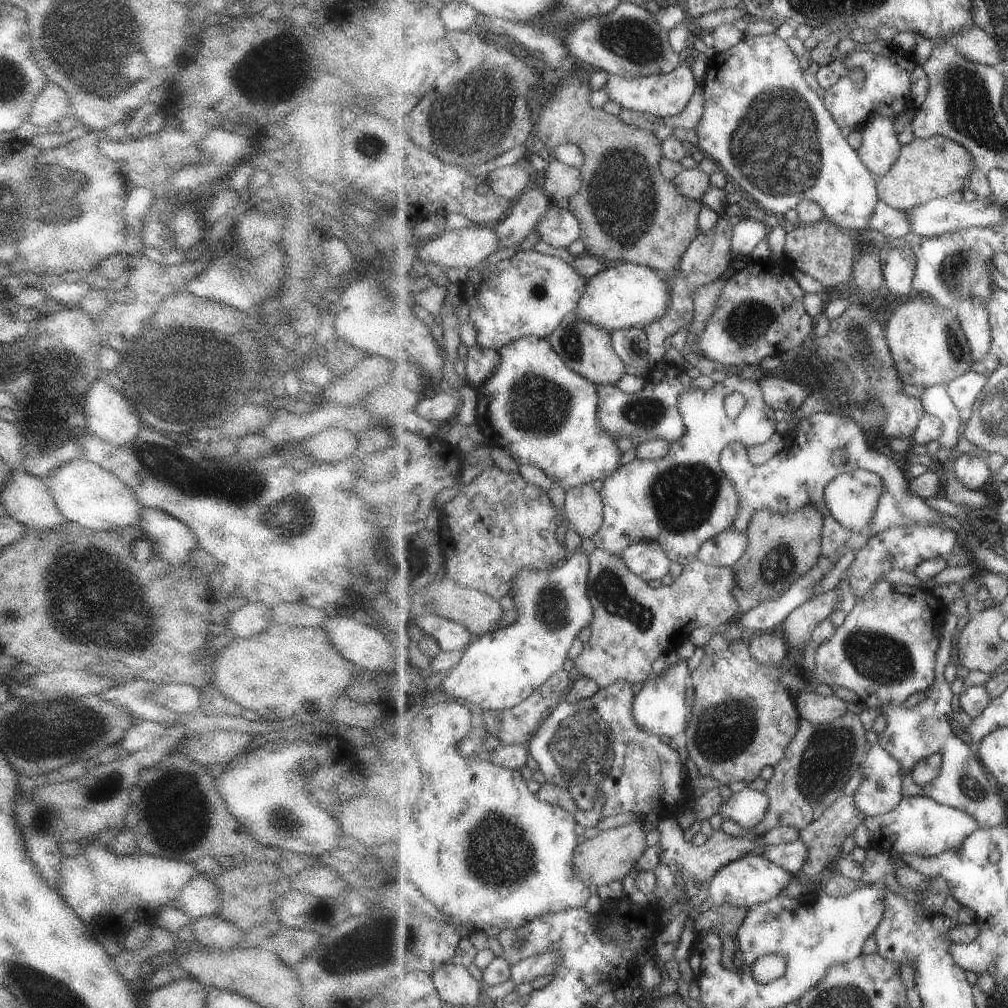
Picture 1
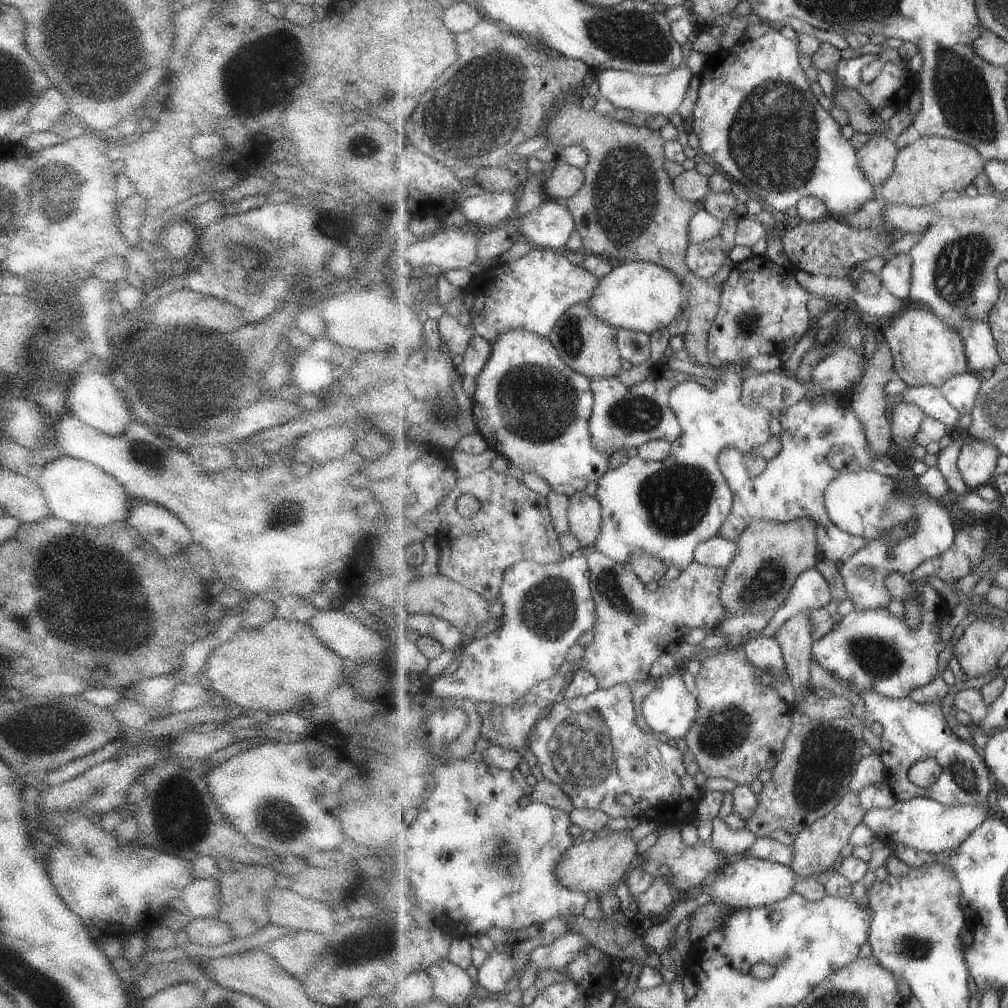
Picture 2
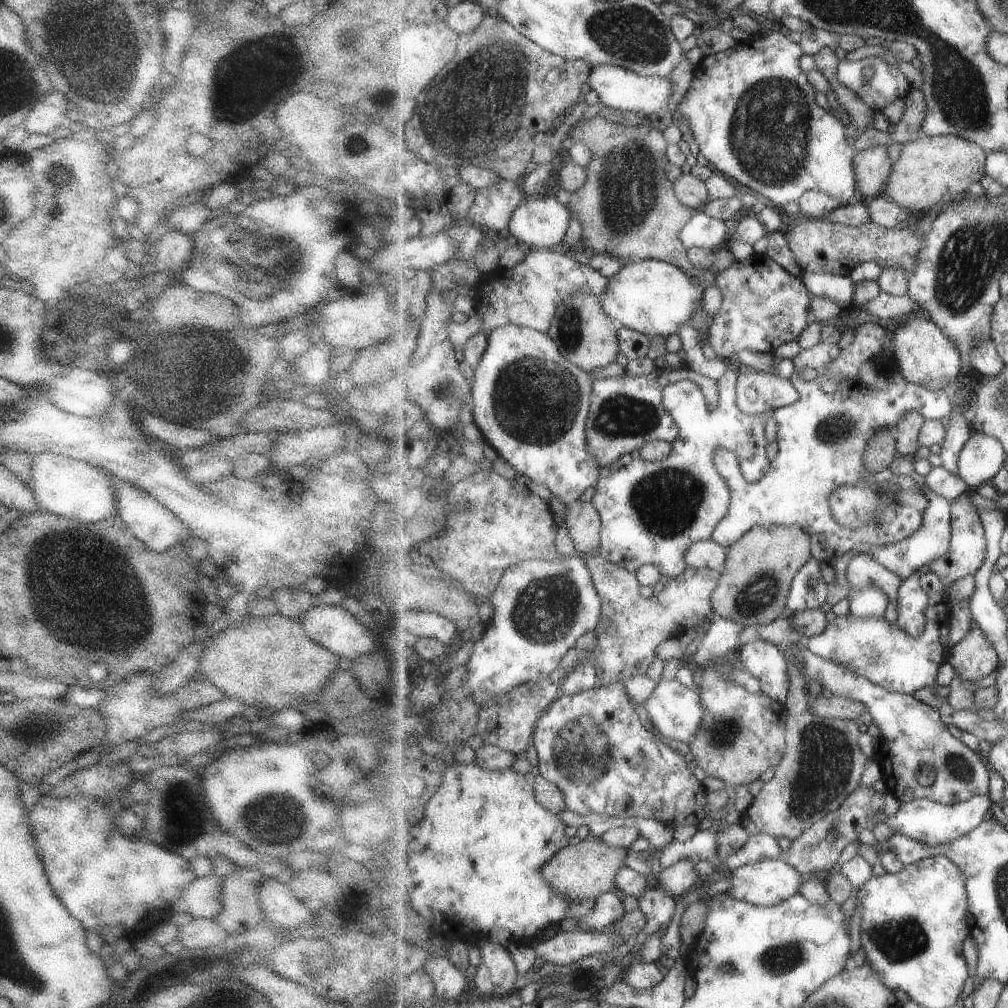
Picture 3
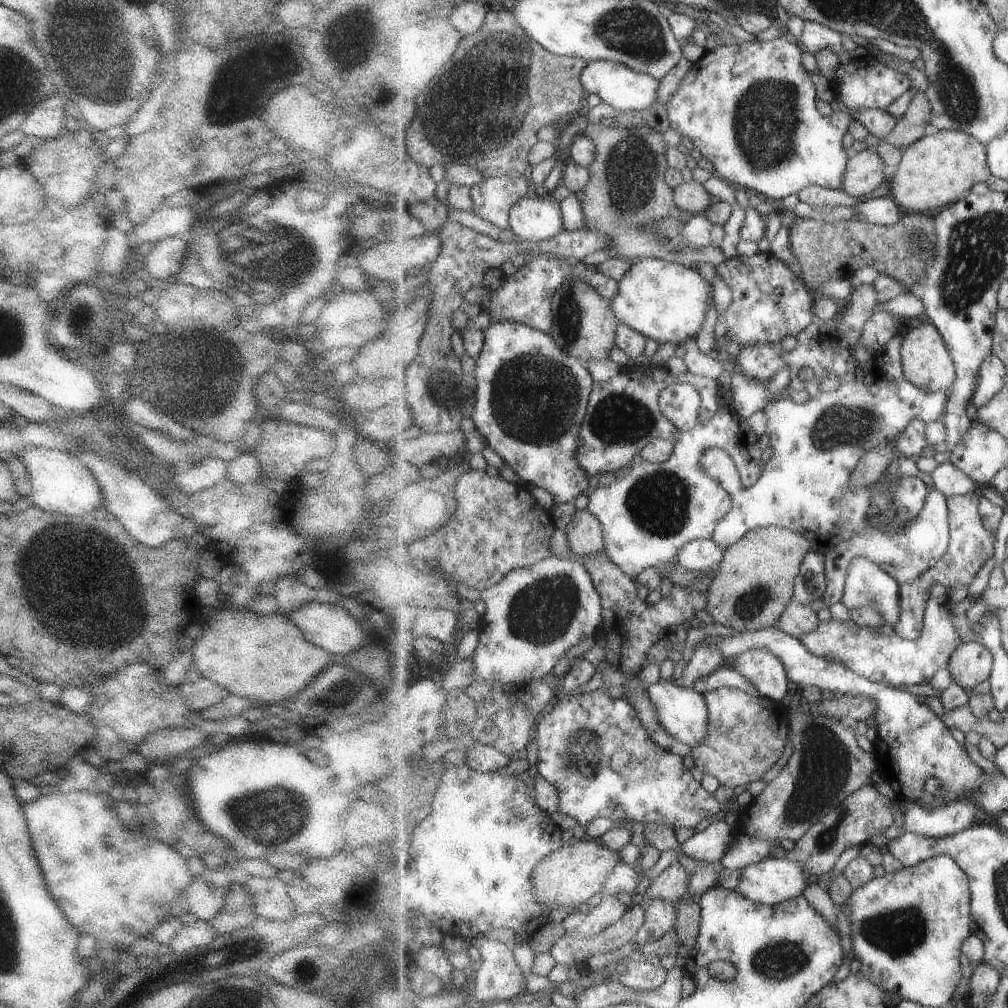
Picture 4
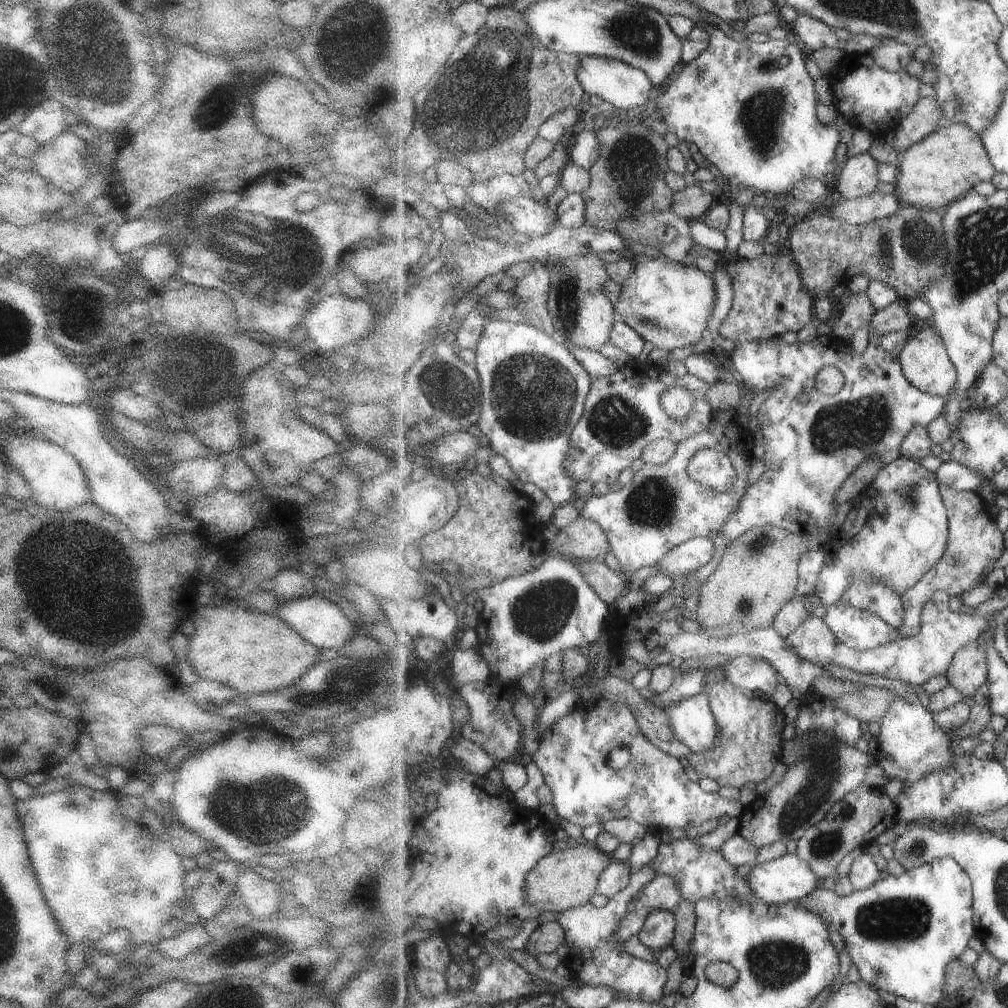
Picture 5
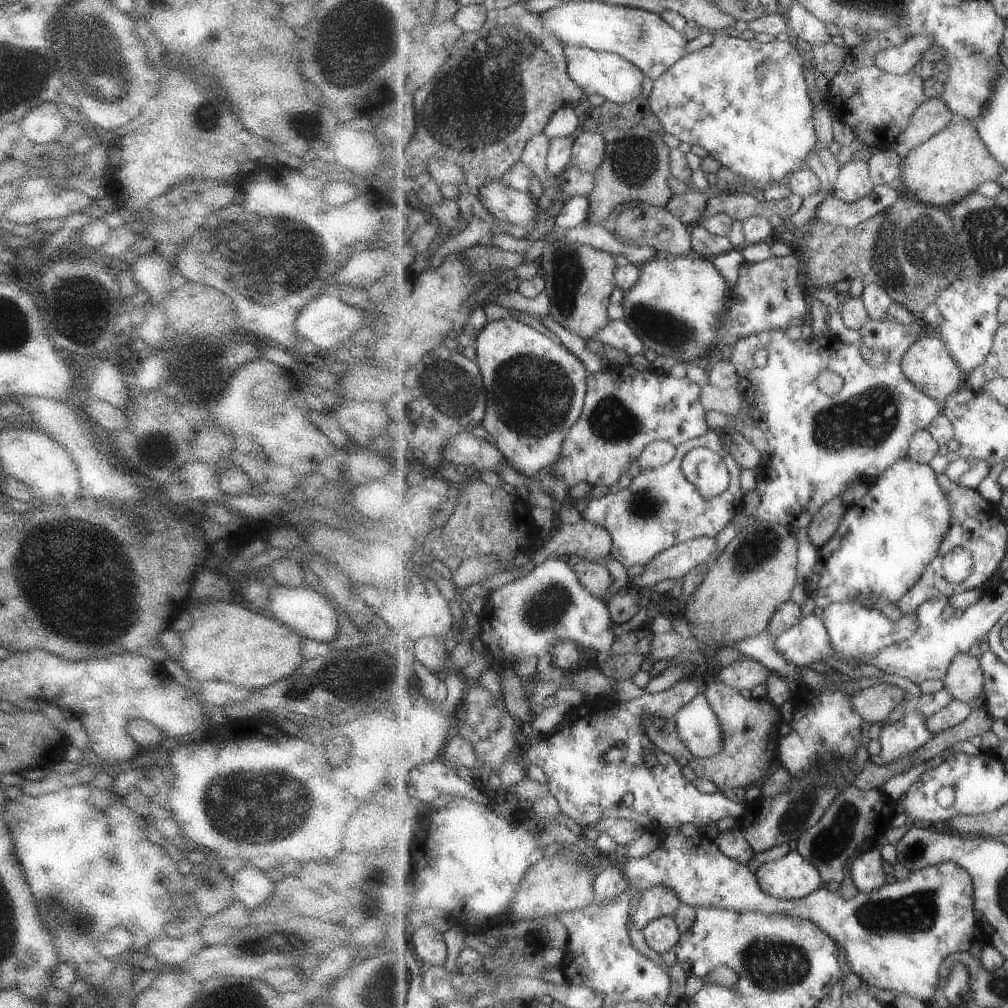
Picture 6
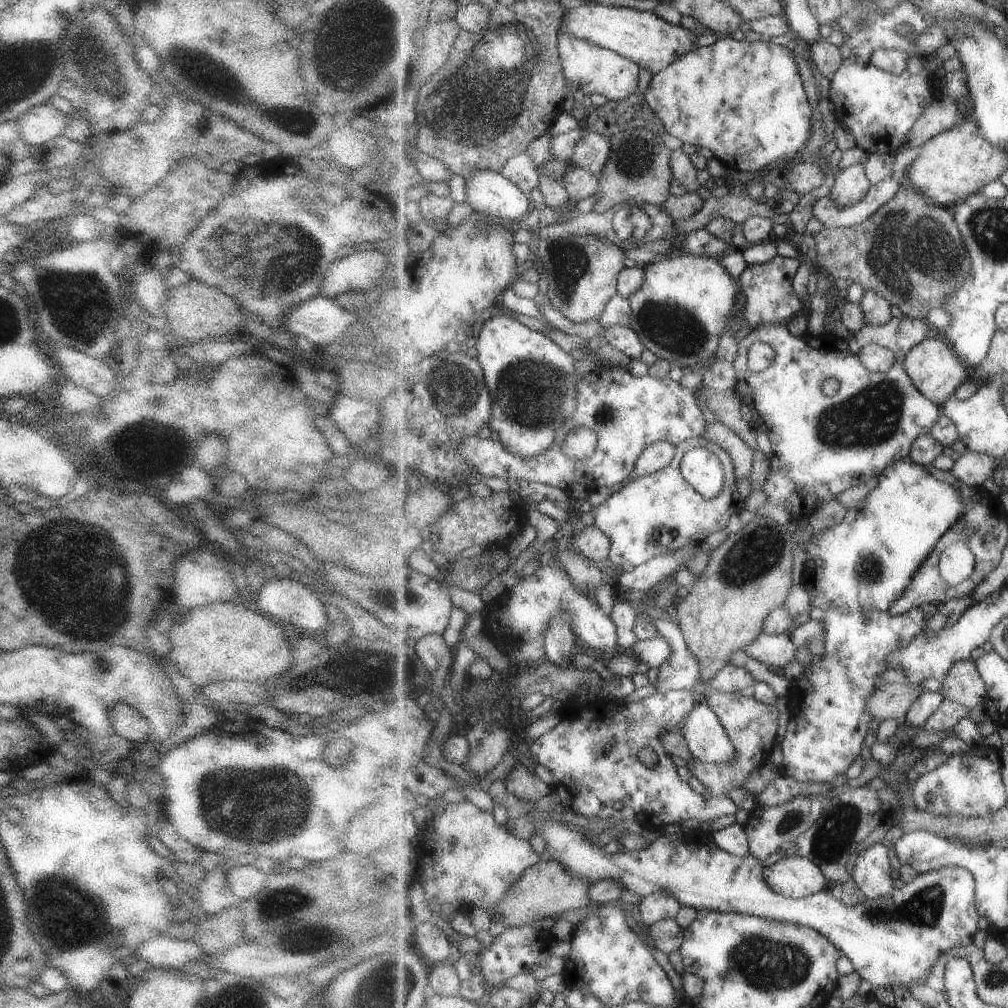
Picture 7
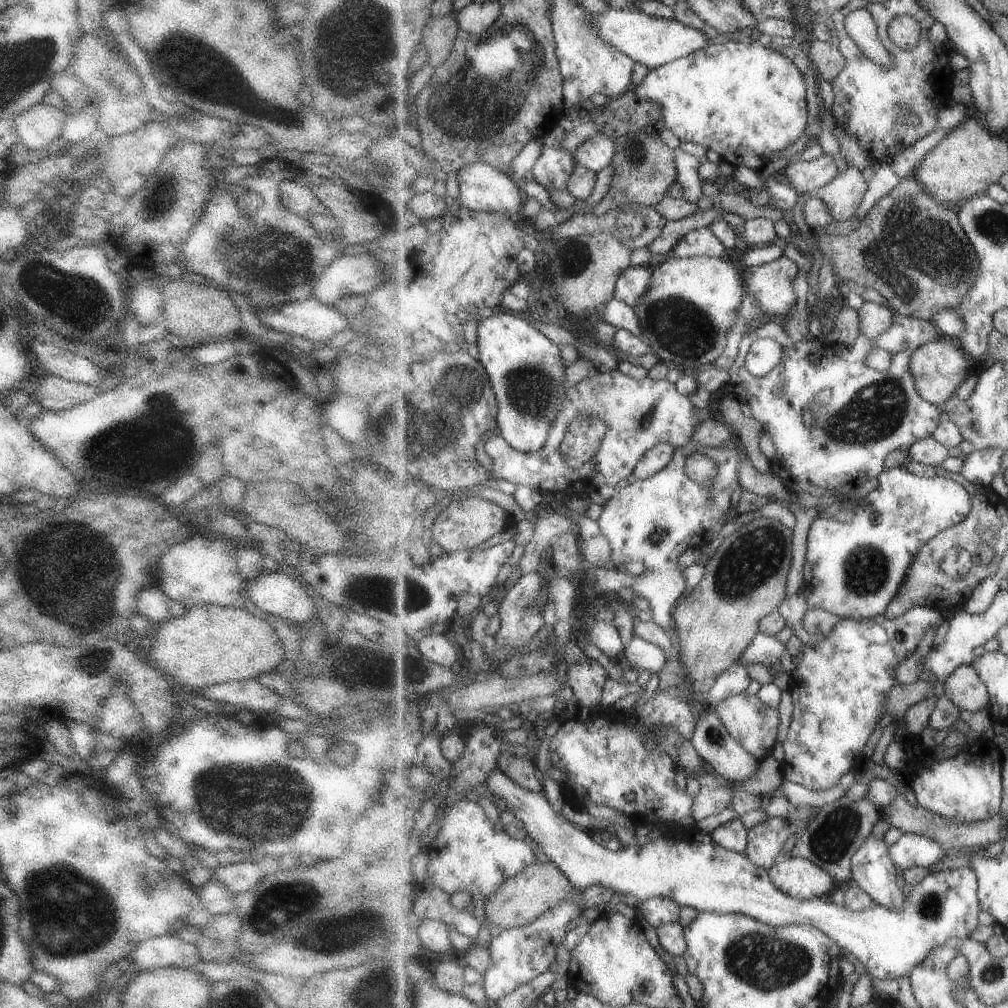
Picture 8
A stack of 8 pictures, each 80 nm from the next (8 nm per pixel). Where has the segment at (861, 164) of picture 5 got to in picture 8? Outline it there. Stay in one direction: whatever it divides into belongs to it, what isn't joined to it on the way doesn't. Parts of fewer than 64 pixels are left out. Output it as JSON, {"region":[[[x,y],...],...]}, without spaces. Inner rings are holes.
{"region":[[[848,167],[829,184],[814,190],[811,196],[824,200],[834,220],[843,222],[856,216],[868,186],[869,182],[863,176],[862,170]]]}

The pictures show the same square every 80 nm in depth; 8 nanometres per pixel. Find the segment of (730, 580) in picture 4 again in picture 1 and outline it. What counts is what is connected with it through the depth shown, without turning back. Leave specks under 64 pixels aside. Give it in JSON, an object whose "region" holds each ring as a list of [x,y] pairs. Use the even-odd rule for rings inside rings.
{"region":[[[804,505],[795,513],[775,514],[761,509],[746,529],[748,548],[733,565],[736,589],[733,594],[741,607],[741,614],[749,612],[762,602],[785,594],[792,584],[808,573],[822,555],[823,516],[813,505]]]}

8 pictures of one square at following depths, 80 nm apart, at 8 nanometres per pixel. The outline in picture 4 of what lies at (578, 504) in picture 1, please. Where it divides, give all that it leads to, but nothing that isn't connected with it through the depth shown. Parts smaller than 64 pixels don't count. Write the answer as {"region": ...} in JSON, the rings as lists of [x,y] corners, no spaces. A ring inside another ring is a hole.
{"region":[[[587,508],[575,513],[564,532],[571,555],[584,558],[603,554],[606,549],[601,521]]]}

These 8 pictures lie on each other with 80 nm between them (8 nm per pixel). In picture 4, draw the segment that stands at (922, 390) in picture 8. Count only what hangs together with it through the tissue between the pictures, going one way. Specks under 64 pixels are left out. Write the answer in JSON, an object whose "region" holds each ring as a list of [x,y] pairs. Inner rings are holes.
{"region":[[[923,319],[909,323],[902,332],[904,341],[901,354],[904,375],[922,389],[949,392],[956,381],[956,362],[940,330],[929,320]]]}

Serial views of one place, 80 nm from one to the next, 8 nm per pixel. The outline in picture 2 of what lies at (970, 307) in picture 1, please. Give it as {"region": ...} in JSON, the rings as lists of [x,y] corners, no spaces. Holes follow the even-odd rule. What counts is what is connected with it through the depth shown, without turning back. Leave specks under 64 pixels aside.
{"region":[[[966,319],[960,332],[964,336],[968,370],[971,373],[994,372],[1003,363],[988,319],[984,321]]]}

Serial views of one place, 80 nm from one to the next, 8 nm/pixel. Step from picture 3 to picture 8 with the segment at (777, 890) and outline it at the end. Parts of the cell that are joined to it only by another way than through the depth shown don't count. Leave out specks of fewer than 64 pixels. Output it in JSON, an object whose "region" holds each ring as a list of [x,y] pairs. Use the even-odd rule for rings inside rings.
{"region":[[[789,856],[768,870],[773,884],[785,894],[806,901],[817,897],[830,897],[844,885],[816,863],[803,857]]]}

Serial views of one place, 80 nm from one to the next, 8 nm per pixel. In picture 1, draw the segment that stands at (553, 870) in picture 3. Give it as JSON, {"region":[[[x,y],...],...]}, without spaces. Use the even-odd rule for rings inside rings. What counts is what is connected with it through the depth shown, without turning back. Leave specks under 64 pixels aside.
{"region":[[[637,822],[600,831],[592,839],[585,839],[580,845],[577,845],[575,852],[576,878],[581,879],[587,886],[605,886],[611,884],[613,880],[623,880],[629,870],[637,864],[637,860],[643,856],[647,848],[647,833],[643,822],[639,825]]]}

